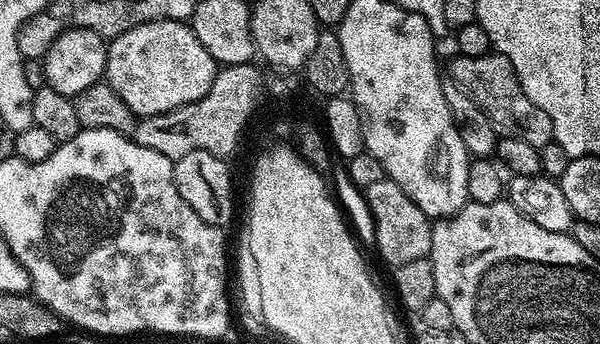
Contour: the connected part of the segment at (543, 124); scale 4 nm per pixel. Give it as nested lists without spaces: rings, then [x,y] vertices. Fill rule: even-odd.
[[[491,51],[478,57],[457,55],[454,58],[451,65],[452,80],[461,85],[463,91],[471,95],[471,99],[475,99],[477,106],[489,116],[501,137],[523,139],[523,143],[531,143],[531,147],[538,150],[554,144],[551,119],[547,119],[547,115],[543,115],[543,111],[539,111],[539,107],[535,107],[535,103],[527,99],[515,75],[515,67],[511,67],[511,63],[502,53]]]

